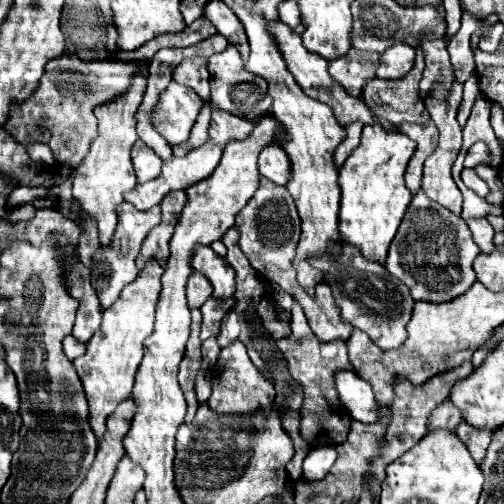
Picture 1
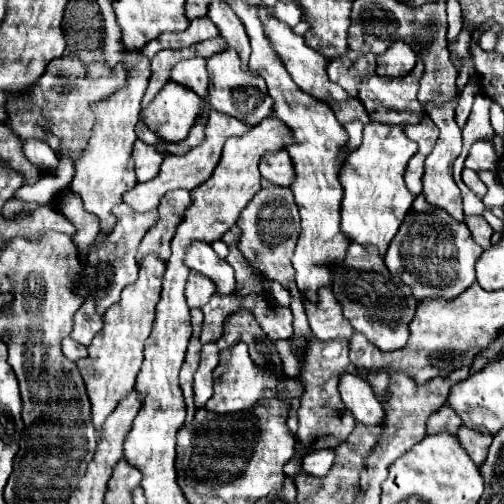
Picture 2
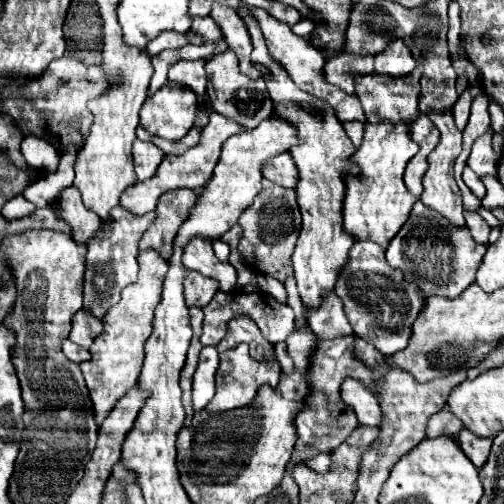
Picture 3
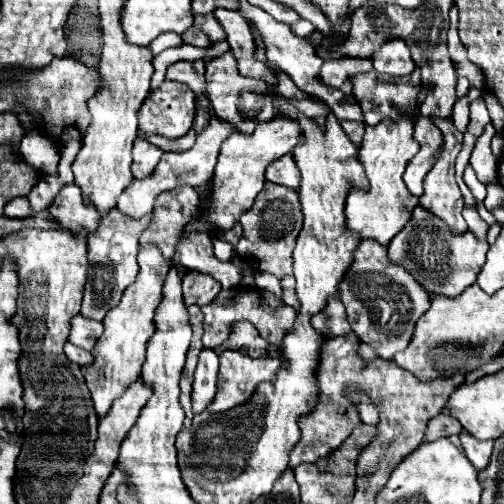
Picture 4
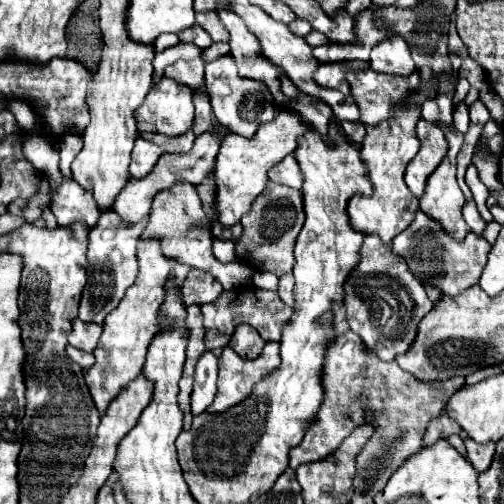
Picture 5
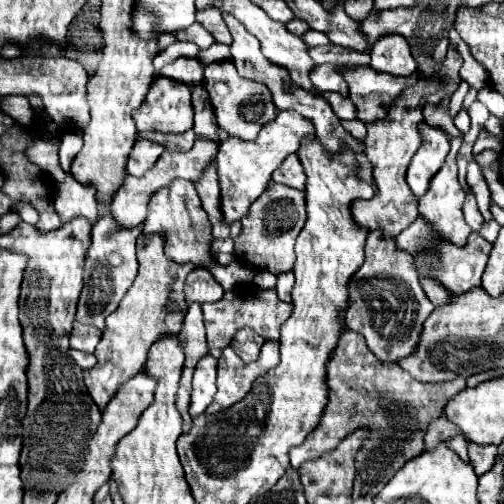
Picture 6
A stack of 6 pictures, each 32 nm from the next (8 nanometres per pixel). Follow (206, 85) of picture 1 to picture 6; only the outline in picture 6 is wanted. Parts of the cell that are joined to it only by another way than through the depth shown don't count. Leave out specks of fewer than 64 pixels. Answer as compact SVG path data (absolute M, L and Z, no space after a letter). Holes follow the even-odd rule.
M180 58L168 68L168 78L174 78L184 84L200 84L204 78L204 66L196 58Z

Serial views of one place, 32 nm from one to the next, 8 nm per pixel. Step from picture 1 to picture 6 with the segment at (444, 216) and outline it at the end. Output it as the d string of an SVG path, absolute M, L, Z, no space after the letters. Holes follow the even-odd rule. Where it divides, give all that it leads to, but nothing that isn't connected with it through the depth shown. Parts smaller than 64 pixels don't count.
M422 218L412 222L402 234L396 236L396 246L414 256L414 264L416 264L418 274L436 278L444 288L448 288L456 296L464 294L476 286L482 286L480 284L482 272L486 268L486 262L488 262L488 256L492 250L492 244L484 238L478 238L476 234L472 234L468 238L468 244L464 248L456 248L450 242L442 242L440 238L434 236L432 228Z

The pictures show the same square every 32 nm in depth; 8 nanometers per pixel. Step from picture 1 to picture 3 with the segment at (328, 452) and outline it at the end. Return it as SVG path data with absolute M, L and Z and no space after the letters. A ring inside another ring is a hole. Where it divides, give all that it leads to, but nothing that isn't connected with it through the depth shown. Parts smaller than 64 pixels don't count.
M320 454L320 456L316 456L316 460L312 458L312 460L308 460L306 464L308 464L308 468L312 468L314 472L324 474L324 472L328 472L328 468L330 468L330 454Z

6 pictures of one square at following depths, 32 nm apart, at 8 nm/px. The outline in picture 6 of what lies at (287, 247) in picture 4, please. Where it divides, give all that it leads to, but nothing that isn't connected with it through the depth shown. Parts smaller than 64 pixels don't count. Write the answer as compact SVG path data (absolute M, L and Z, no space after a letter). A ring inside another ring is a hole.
M270 184L264 194L252 202L252 208L248 214L240 220L242 232L234 240L234 252L236 258L242 262L248 262L260 270L268 270L272 274L286 272L294 264L294 240L304 224L304 192L292 190L284 184ZM298 204L298 206L296 206ZM298 210L298 212L294 212ZM294 214L294 216L290 216ZM300 214L300 216L298 216Z

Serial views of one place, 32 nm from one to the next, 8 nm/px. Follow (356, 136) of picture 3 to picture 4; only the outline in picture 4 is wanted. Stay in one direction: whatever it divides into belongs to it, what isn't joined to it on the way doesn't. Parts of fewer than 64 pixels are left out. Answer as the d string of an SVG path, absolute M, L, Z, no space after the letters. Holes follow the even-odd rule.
M342 122L342 128L346 132L346 136L358 146L362 142L364 136L364 124L362 122Z

